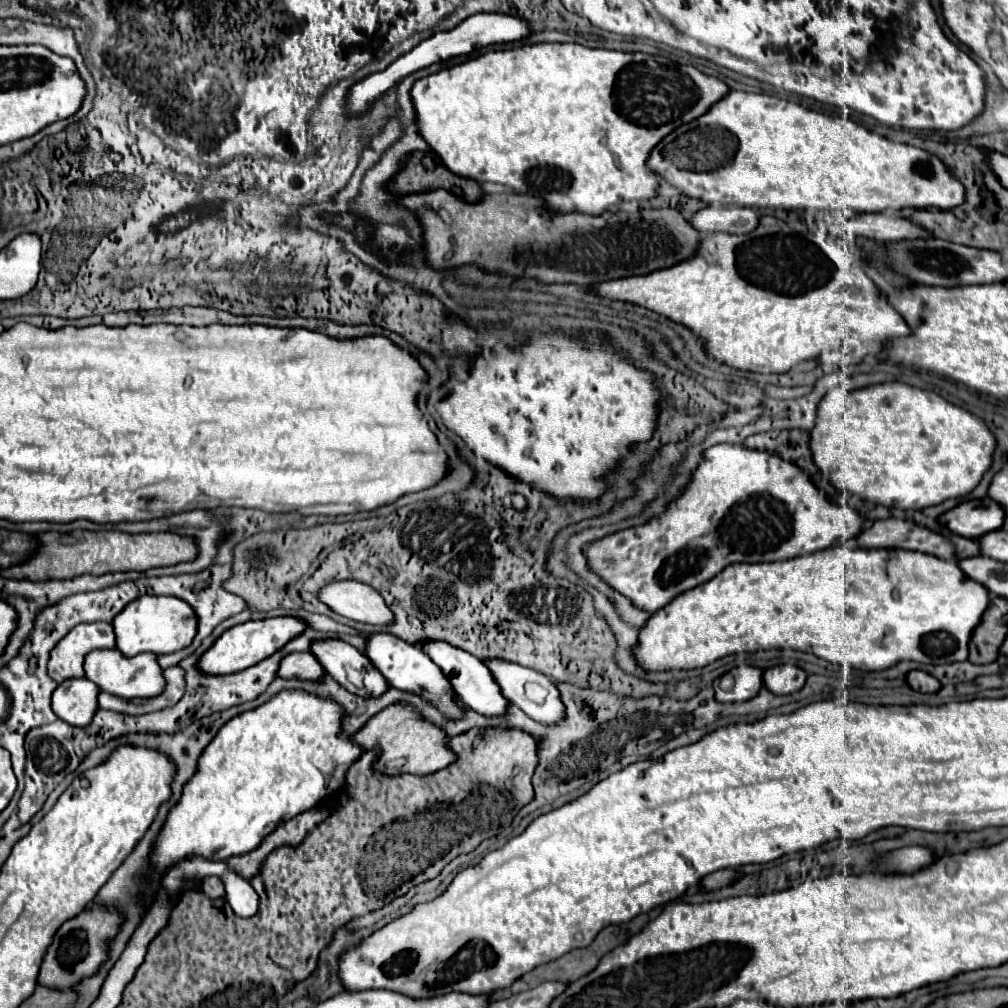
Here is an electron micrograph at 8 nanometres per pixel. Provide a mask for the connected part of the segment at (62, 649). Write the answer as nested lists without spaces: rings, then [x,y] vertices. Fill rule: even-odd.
[[[107,622],[95,624],[77,624],[71,628],[51,650],[51,658],[47,662],[49,676],[61,684],[67,678],[83,676],[83,658],[95,648],[113,648],[115,634],[113,626]]]

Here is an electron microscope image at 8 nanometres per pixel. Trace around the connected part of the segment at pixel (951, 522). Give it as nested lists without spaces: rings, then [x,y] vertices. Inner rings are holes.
[[[991,498],[963,502],[957,508],[945,512],[939,518],[949,530],[965,536],[979,538],[991,530],[999,530],[1003,526],[1003,506]]]

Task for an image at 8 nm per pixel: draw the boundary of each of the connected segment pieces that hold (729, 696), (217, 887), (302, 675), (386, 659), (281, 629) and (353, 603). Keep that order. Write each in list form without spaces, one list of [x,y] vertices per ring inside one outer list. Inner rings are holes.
[[[737,666],[731,670],[733,676],[733,688],[721,690],[719,680],[713,682],[715,688],[715,700],[719,702],[743,702],[763,688],[763,670],[757,666]]]
[[[211,876],[211,878],[203,878],[203,880],[201,880],[201,888],[203,888],[203,892],[205,892],[207,896],[211,896],[209,892],[219,892],[219,896],[225,894],[225,890],[223,890],[223,882],[221,882],[219,878],[215,878],[215,876]]]
[[[291,652],[279,662],[277,674],[281,678],[299,678],[299,680],[319,680],[323,676],[319,662],[311,658],[309,652]]]
[[[375,632],[367,638],[367,644],[365,644],[365,650],[363,650],[363,656],[369,658],[369,662],[383,674],[383,678],[393,684],[395,688],[399,690],[409,690],[409,692],[419,692],[423,694],[425,698],[431,698],[431,702],[435,702],[435,706],[439,706],[439,710],[447,716],[453,716],[459,714],[459,710],[455,710],[455,706],[451,706],[451,686],[449,682],[443,680],[443,674],[439,668],[435,668],[431,664],[431,660],[421,652],[417,650],[413,644],[407,644],[403,642],[401,638],[389,634],[389,632]]]
[[[265,618],[265,620],[253,620],[253,622],[243,622],[237,624],[229,630],[225,630],[213,646],[199,658],[197,668],[203,674],[235,674],[241,672],[249,666],[255,666],[255,662],[261,662],[267,658],[267,654],[273,654],[279,650],[279,646],[285,646],[295,634],[301,634],[305,630],[305,624],[297,618]]]
[[[355,580],[329,582],[317,592],[317,598],[335,614],[349,620],[381,626],[391,624],[391,610],[383,602],[383,596],[369,584]]]

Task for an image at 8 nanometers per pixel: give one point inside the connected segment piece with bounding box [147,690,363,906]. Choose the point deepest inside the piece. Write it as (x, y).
(267, 765)

